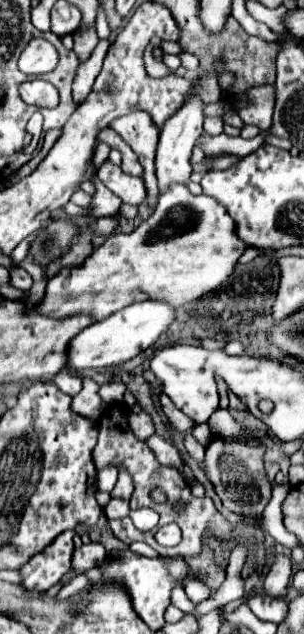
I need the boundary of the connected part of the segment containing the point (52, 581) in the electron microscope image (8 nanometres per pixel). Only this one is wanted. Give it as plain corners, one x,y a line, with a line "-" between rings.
64,531
36,557
18,569
22,581
20,585
28,591
48,591
60,581
60,577
72,567
74,551
74,531

